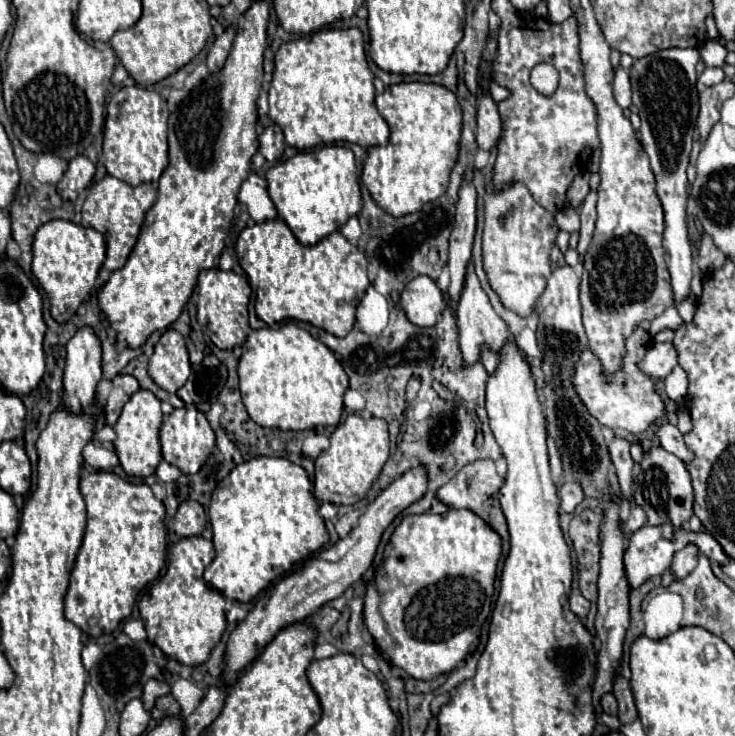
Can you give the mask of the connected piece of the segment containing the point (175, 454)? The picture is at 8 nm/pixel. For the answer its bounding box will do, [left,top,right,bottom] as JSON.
[159,407,215,475]

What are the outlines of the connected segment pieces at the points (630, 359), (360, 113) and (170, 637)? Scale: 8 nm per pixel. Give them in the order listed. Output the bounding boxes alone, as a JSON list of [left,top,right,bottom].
[[575,327,665,435],[269,29,390,149],[139,537,227,665]]

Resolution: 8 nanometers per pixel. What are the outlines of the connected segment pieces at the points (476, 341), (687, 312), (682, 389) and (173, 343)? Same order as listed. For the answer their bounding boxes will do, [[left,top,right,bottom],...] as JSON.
[[457,259,513,363],[677,295,695,321],[665,365,687,403],[149,329,189,393]]

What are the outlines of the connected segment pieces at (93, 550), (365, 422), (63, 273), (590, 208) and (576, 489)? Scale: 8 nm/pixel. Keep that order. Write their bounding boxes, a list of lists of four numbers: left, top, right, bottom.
[[65,471,165,635],[315,413,388,505],[31,219,105,323],[577,191,597,259],[559,481,585,513]]

